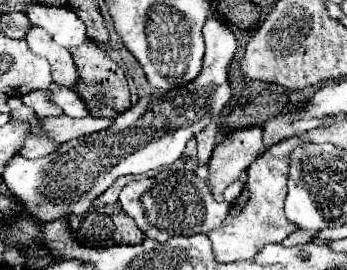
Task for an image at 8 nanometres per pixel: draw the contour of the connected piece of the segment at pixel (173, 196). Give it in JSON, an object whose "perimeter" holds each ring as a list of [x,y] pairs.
{"perimeter":[[[162,171],[154,177],[130,181],[120,193],[122,209],[136,221],[140,231],[148,239],[166,241],[174,235],[208,233],[218,229],[230,213],[230,205],[224,201],[214,203],[214,195],[208,185],[190,171]]]}

